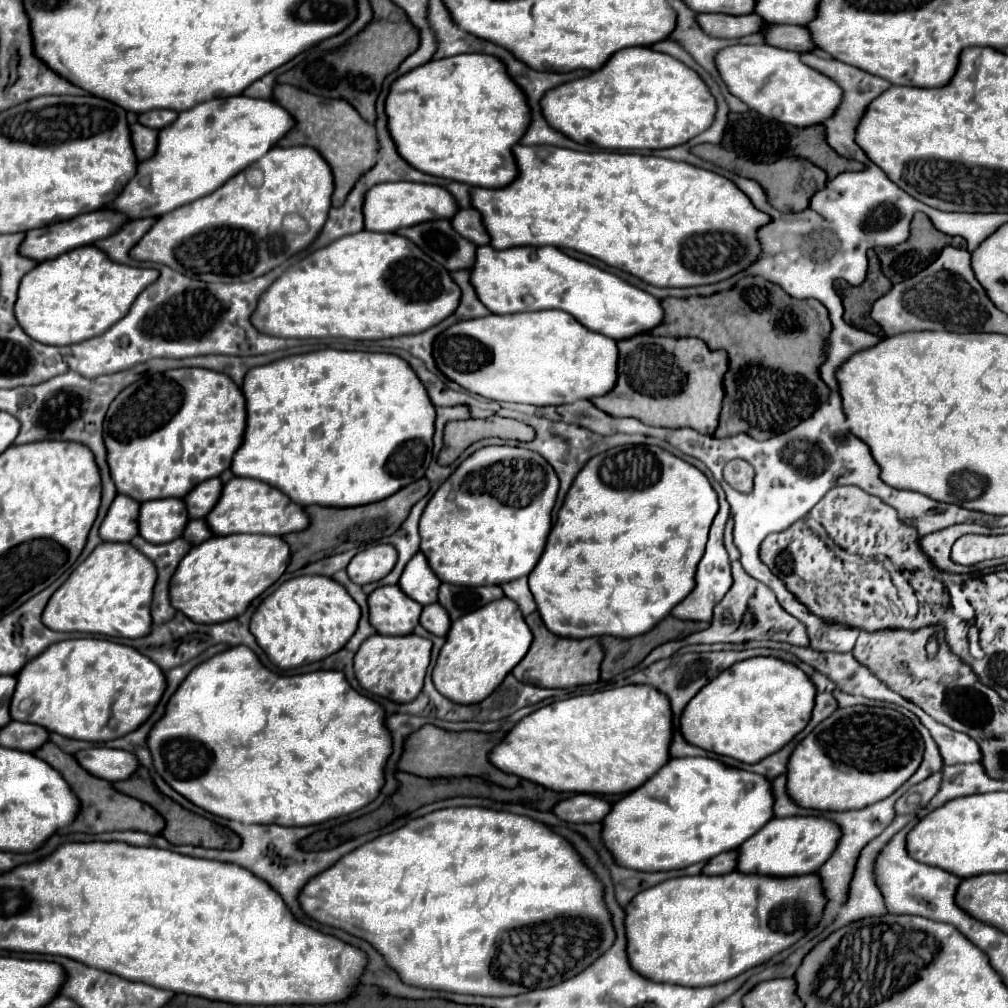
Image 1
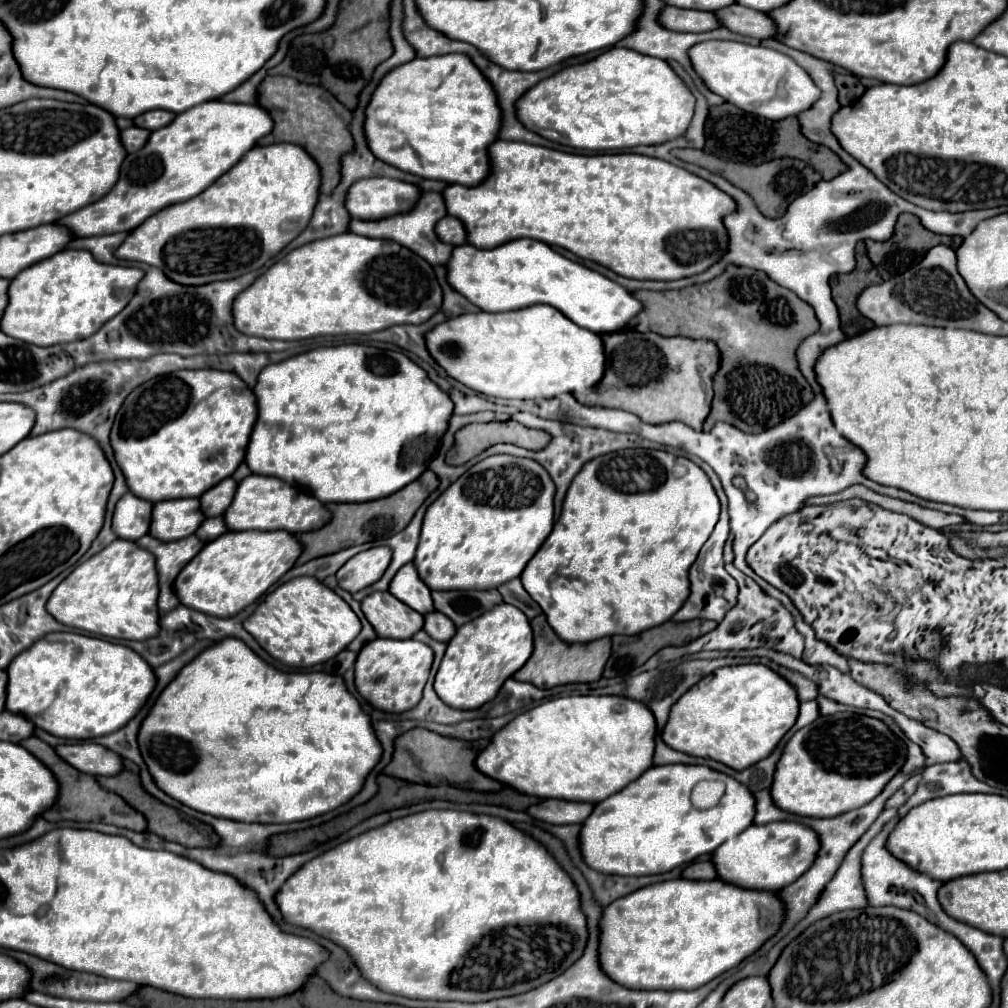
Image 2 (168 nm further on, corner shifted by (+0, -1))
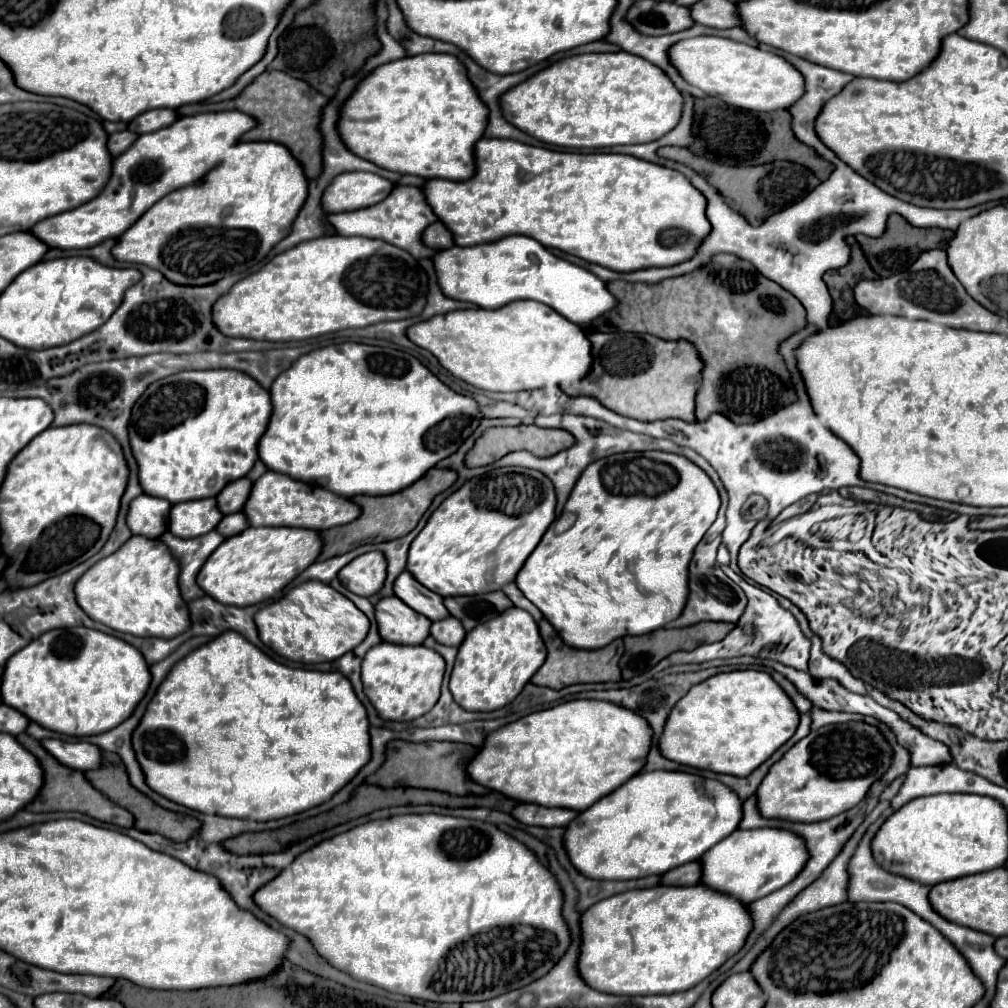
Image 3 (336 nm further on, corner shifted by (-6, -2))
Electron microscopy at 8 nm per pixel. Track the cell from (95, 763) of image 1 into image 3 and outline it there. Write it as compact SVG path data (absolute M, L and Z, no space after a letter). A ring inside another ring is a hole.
M42 740L42 746L58 758L60 764L86 772L102 766L102 752L90 742L62 742L62 740Z

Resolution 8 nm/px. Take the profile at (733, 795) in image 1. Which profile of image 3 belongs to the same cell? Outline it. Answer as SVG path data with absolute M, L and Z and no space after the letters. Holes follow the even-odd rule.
M642 772L620 790L608 794L572 822L564 834L564 848L572 864L588 878L634 880L664 874L686 862L698 860L714 844L730 836L742 820L742 800L732 788L708 780L714 800L696 790L696 778L688 772Z

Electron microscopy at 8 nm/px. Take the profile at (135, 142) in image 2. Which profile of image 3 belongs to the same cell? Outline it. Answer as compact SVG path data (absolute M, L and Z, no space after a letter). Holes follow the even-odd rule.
M124 130L124 132L114 132L110 134L108 138L108 148L110 148L110 154L112 156L118 156L122 152L126 152L134 142L136 142L136 134L130 132L130 130Z

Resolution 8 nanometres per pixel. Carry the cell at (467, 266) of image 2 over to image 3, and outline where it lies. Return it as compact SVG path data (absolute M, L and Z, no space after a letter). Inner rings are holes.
M506 236L492 244L452 246L434 258L442 292L448 298L476 304L486 310L502 308L516 300L548 304L570 322L588 328L596 318L616 308L616 296L596 274L562 260L528 236Z

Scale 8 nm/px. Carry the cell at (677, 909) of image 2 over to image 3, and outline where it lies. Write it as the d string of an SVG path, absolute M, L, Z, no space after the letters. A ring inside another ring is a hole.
M704 884L696 886L654 886L628 890L600 900L582 914L582 956L580 972L588 986L606 994L672 994L690 990L728 958L738 954L754 928L750 910L740 900L716 892Z

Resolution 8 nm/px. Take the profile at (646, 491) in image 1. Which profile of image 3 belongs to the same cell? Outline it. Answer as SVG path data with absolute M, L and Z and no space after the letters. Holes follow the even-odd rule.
M624 452L624 454L600 458L600 460L592 462L592 466L588 466L584 470L584 474L578 478L564 510L576 514L574 526L562 534L556 534L554 526L552 526L548 530L548 534L544 534L544 542L540 542L540 546L536 546L536 550L532 552L532 558L528 558L528 562L522 566L520 574L516 576L516 584L522 590L522 594L530 602L534 602L536 608L540 608L544 618L548 622L552 622L552 626L564 638L564 642L568 642L568 646L582 648L582 650L604 648L612 640L622 638L626 634L640 636L640 634L648 634L658 628L664 628L668 622L676 620L682 614L686 600L688 600L688 564L692 560L694 548L704 538L706 530L714 524L718 510L720 510L720 494L718 494L714 482L710 480L710 476L700 466L696 466L694 462L690 462L684 456L668 454L668 452Z

